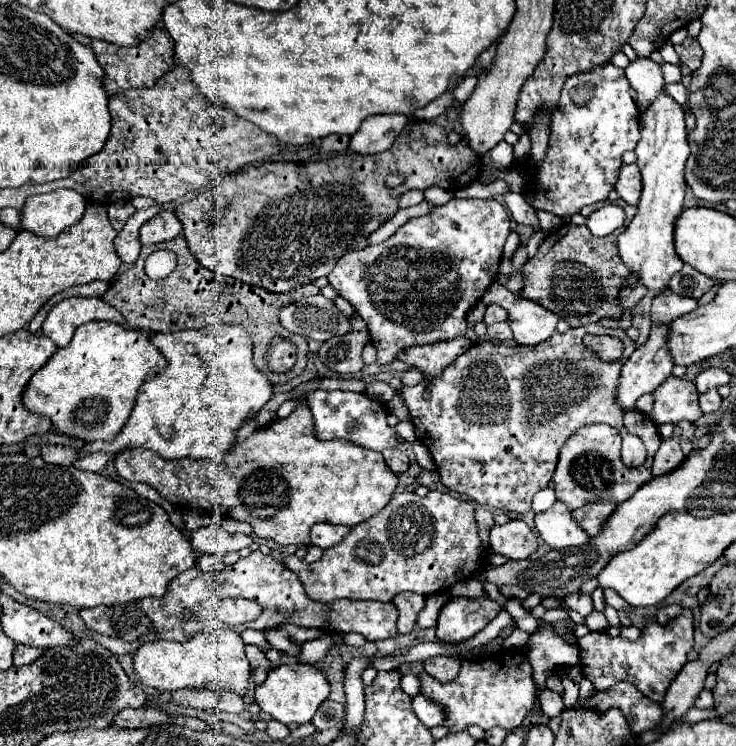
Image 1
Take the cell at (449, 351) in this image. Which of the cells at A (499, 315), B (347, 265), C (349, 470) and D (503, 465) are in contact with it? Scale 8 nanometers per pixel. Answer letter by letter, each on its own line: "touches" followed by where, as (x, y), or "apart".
A: apart
B: touches (428, 343)
C: apart
D: touches (451, 362)

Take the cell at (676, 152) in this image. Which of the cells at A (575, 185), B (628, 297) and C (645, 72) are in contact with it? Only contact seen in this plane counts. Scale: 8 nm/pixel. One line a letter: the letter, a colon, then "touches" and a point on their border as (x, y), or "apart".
A: touches (638, 130)
B: touches (642, 286)
C: touches (654, 99)

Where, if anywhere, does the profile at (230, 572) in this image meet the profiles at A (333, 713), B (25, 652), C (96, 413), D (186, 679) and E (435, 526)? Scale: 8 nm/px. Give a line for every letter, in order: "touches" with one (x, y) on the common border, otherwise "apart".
A: apart
B: apart
C: apart
D: touches (193, 633)
E: touches (332, 601)

